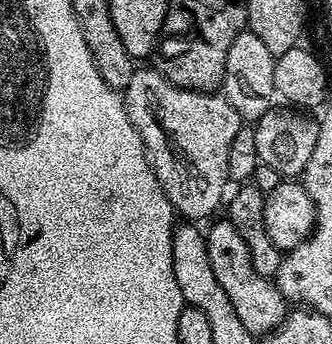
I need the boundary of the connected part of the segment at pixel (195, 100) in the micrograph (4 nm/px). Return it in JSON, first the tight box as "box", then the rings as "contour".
{"box":[123,67,243,222],"contour":[[[134,67],[131,82],[123,90],[125,109],[145,143],[145,153],[149,156],[167,198],[172,202],[174,209],[181,212],[186,221],[201,222],[204,216],[213,212],[213,207],[220,202],[221,196],[217,193],[217,179],[228,177],[227,154],[231,150],[231,142],[235,142],[235,134],[243,127],[241,115],[225,101],[224,95],[211,92],[192,92],[186,88],[175,86],[156,67]]]}

